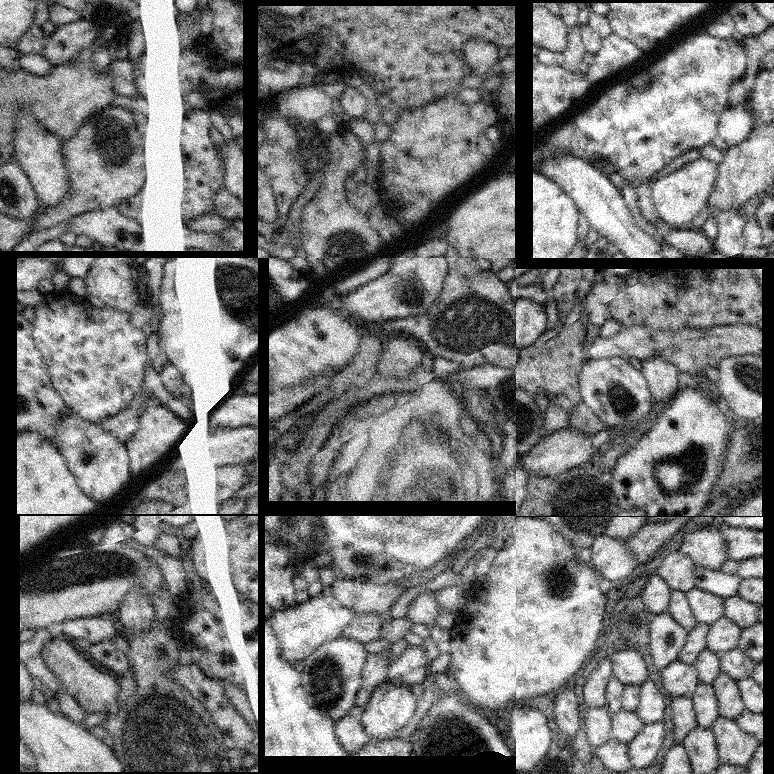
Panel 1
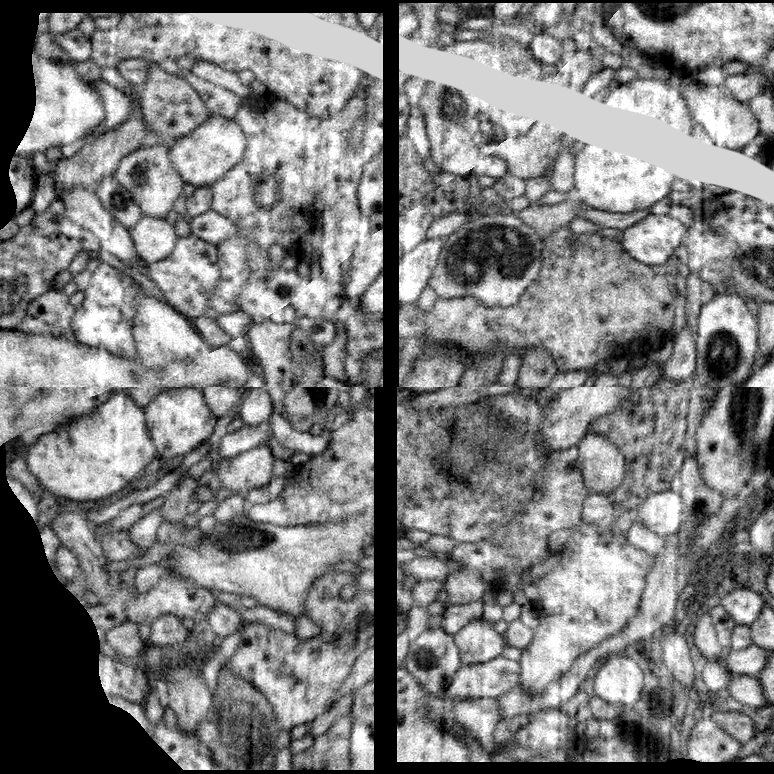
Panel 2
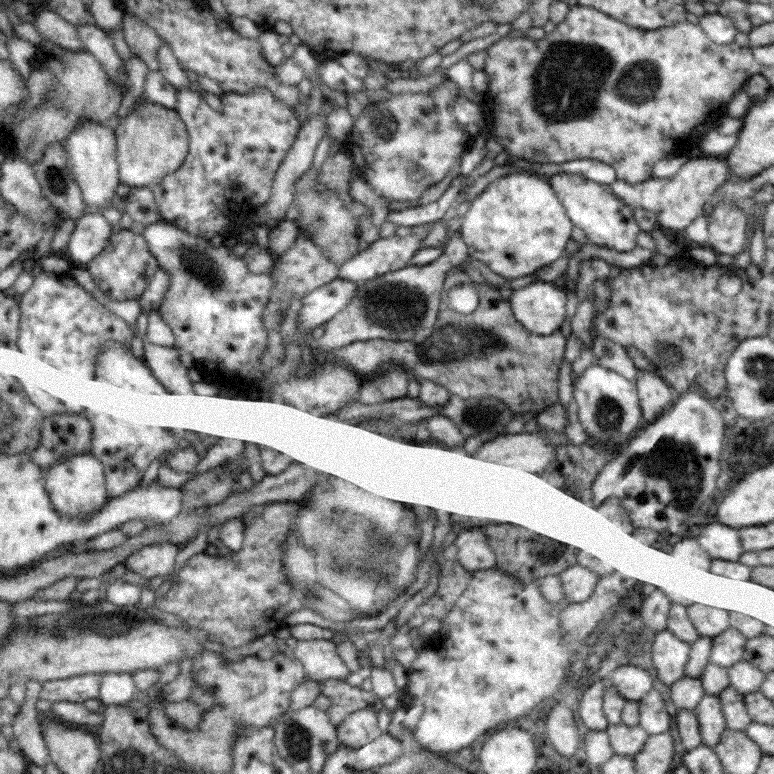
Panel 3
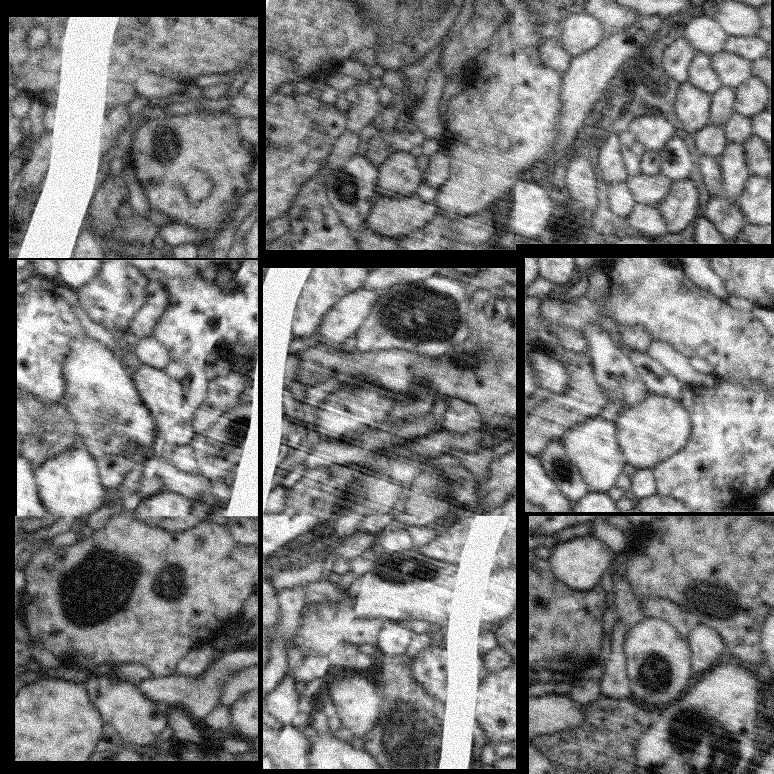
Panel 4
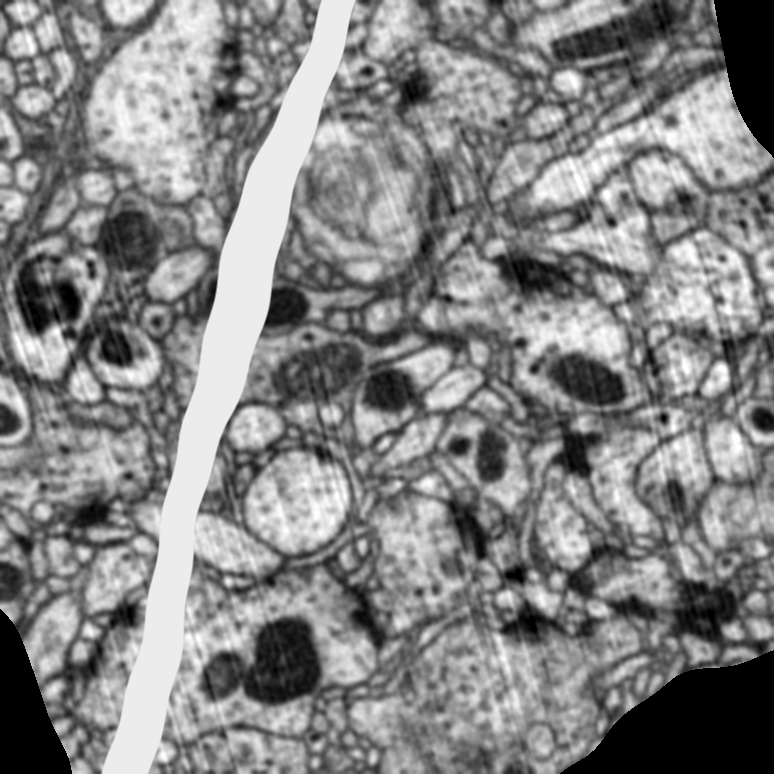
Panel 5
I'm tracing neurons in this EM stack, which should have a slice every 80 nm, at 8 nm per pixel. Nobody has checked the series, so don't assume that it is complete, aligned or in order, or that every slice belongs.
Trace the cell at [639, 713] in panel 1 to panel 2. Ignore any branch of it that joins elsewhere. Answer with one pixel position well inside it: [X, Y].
[766, 631]

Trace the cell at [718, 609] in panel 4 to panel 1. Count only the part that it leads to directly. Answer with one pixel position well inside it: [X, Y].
[703, 295]

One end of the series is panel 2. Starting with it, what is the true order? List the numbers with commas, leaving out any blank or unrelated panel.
2, 4, 3, 5, 1

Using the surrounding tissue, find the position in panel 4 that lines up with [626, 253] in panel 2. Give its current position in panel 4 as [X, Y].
[554, 573]

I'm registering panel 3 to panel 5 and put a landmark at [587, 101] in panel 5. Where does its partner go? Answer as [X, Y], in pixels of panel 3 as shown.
[111, 570]

